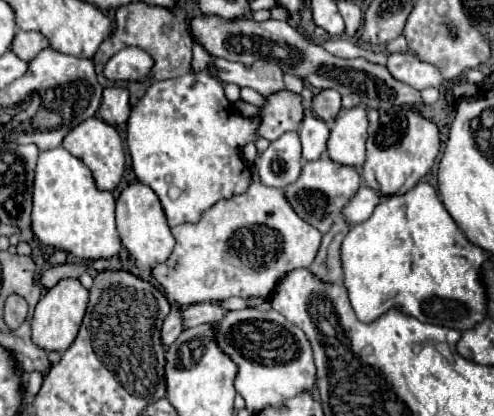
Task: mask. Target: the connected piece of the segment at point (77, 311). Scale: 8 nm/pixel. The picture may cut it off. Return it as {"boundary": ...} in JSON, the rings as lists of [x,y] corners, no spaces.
{"boundary":[[[61,279],[55,287],[47,289],[43,299],[39,299],[35,307],[35,315],[31,323],[33,341],[47,351],[65,351],[75,341],[75,335],[79,331],[79,325],[87,309],[87,297],[89,291],[81,285],[79,279]]]}

